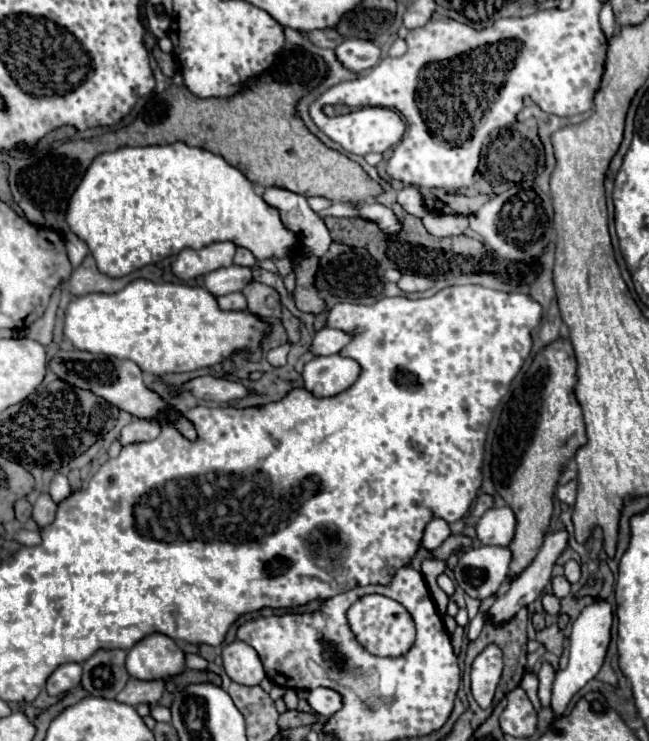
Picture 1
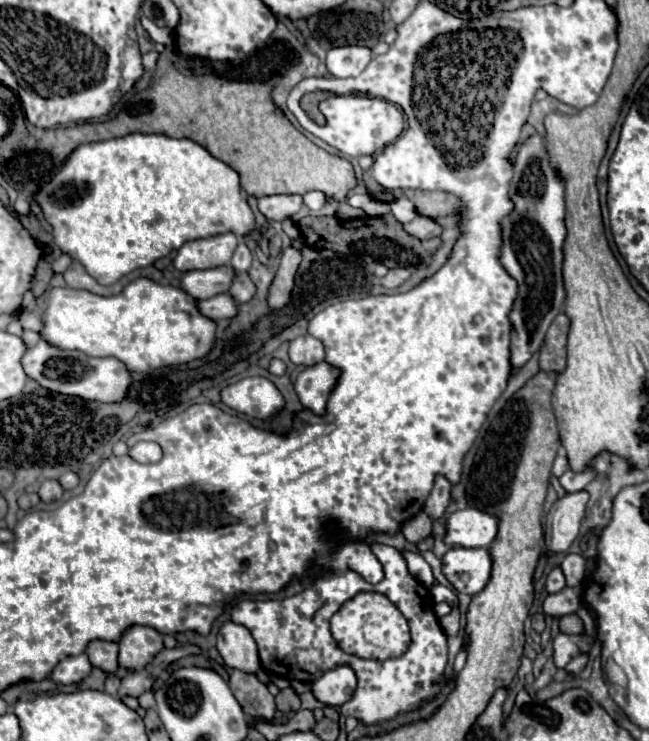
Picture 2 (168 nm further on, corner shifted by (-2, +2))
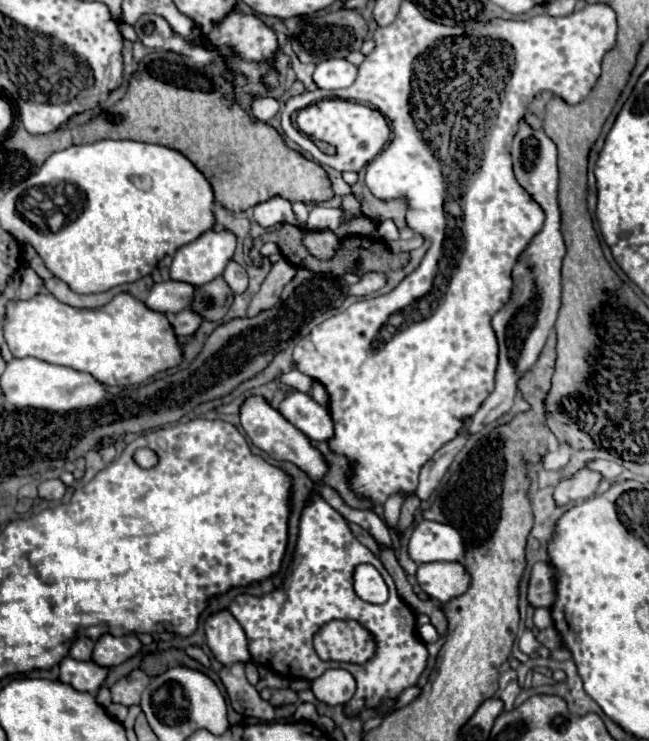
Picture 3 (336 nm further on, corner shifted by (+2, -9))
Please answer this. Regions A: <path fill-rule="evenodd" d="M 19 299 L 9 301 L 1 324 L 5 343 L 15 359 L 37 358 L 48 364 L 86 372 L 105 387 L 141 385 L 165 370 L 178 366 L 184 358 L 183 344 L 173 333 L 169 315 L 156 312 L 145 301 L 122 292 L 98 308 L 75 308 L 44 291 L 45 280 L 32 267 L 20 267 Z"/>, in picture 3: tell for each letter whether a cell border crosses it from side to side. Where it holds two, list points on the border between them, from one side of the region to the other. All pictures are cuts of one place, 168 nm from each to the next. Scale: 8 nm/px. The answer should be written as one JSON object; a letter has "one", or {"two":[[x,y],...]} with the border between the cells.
{"A":{"two":[[44,291],[38,292],[28,299],[19,300]]}}

